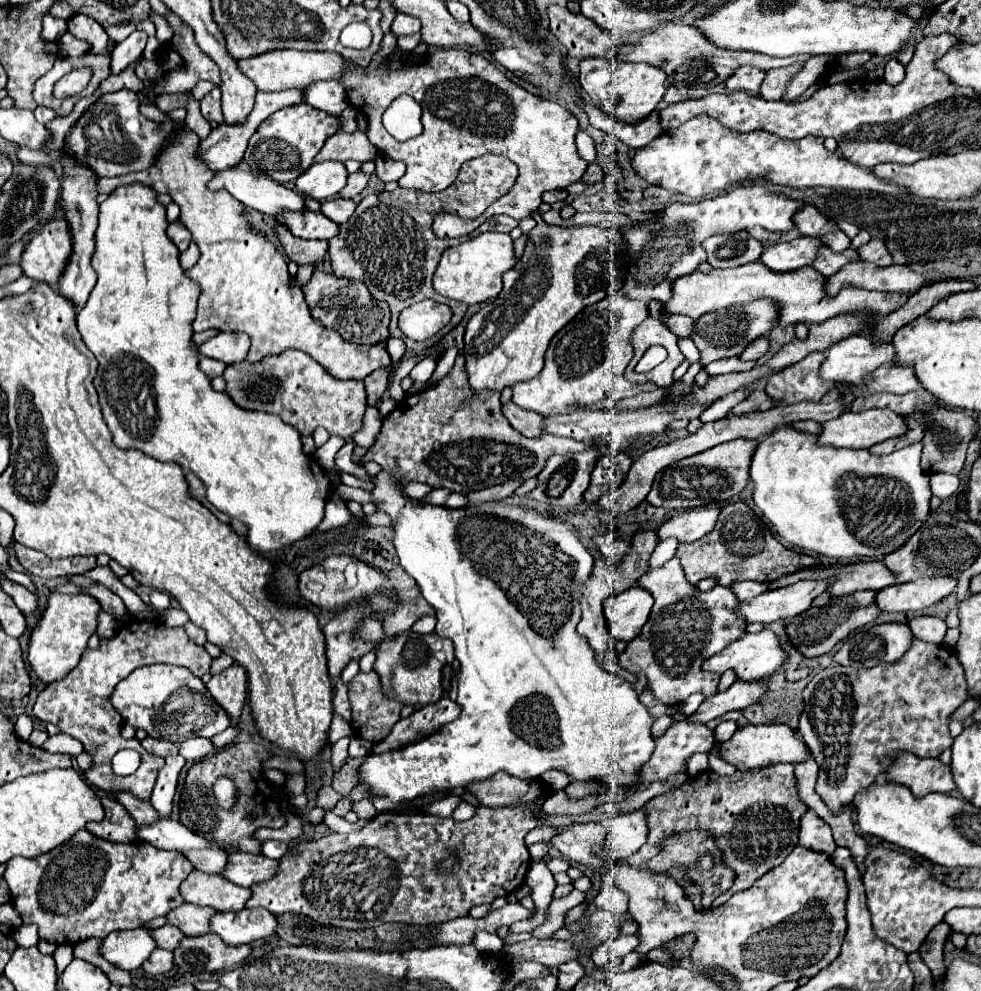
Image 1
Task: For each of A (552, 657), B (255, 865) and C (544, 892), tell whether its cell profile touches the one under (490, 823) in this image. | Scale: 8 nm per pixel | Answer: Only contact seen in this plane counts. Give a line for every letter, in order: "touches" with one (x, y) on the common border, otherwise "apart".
A: touches (388, 812)
B: touches (269, 879)
C: touches (528, 871)

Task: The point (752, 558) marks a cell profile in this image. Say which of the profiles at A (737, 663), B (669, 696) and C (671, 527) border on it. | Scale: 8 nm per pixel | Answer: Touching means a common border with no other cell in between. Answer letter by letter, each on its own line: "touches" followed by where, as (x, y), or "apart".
A: apart
B: touches (683, 571)
C: touches (707, 532)

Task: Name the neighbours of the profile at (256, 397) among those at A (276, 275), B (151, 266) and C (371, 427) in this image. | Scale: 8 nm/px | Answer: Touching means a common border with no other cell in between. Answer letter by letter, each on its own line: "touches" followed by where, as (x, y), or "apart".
A: touches (313, 359)
B: touches (263, 411)
C: touches (362, 423)

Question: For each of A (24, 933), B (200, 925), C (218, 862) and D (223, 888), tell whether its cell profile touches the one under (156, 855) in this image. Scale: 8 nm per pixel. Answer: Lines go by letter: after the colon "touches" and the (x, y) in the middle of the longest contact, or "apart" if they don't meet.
A: touches (34, 926)
B: touches (175, 907)
C: touches (189, 861)
D: touches (181, 884)

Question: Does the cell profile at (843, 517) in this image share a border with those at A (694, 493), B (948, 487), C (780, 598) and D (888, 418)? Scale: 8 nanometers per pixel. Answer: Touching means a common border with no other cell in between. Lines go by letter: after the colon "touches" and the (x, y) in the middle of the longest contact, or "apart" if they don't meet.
A: touches (750, 460)
B: touches (929, 485)
C: apart
D: touches (839, 447)

